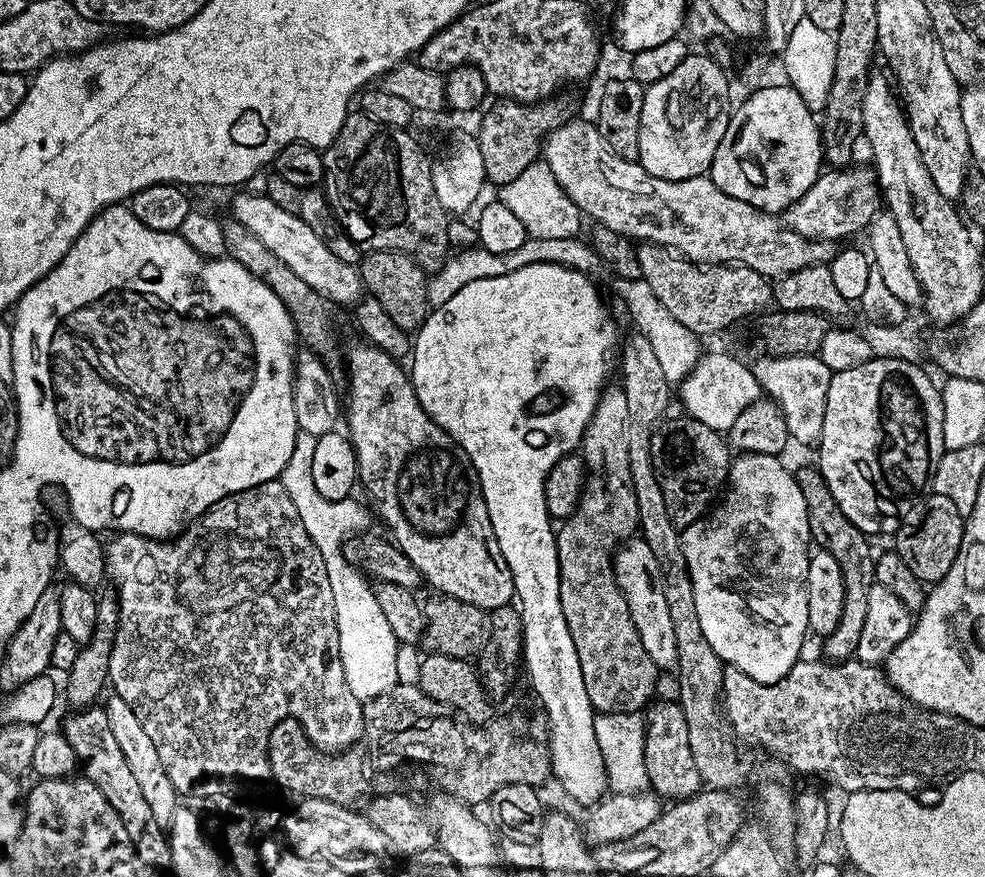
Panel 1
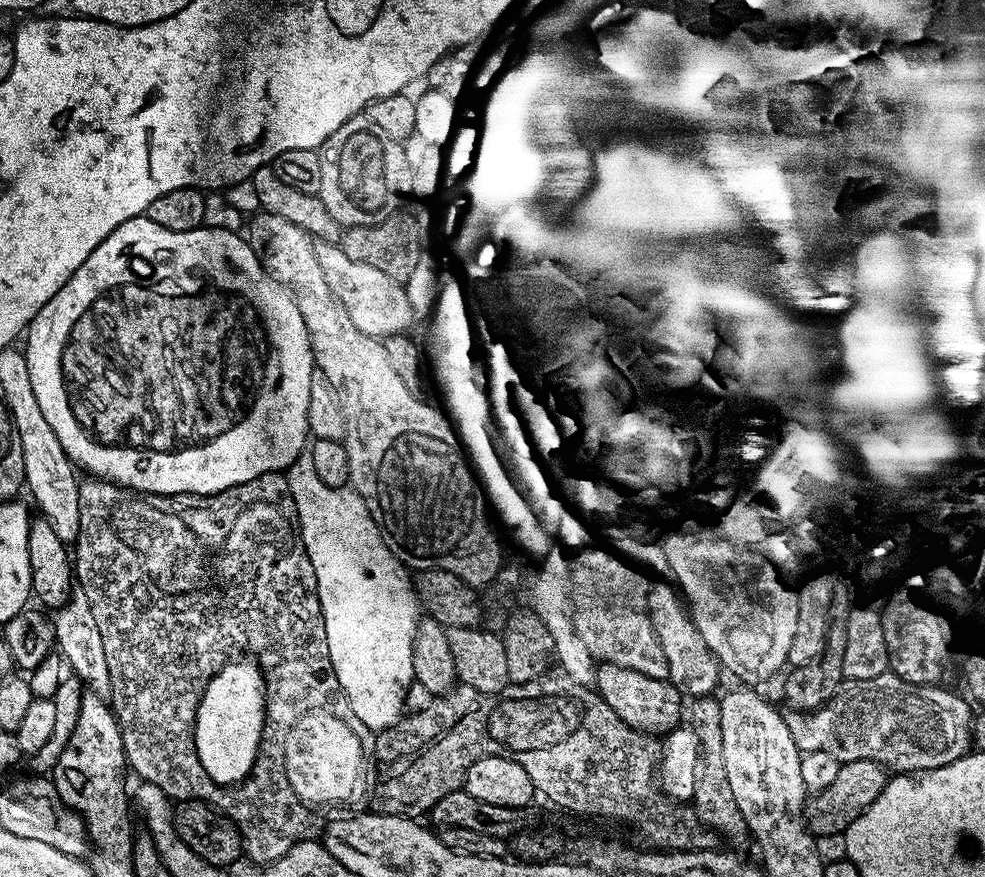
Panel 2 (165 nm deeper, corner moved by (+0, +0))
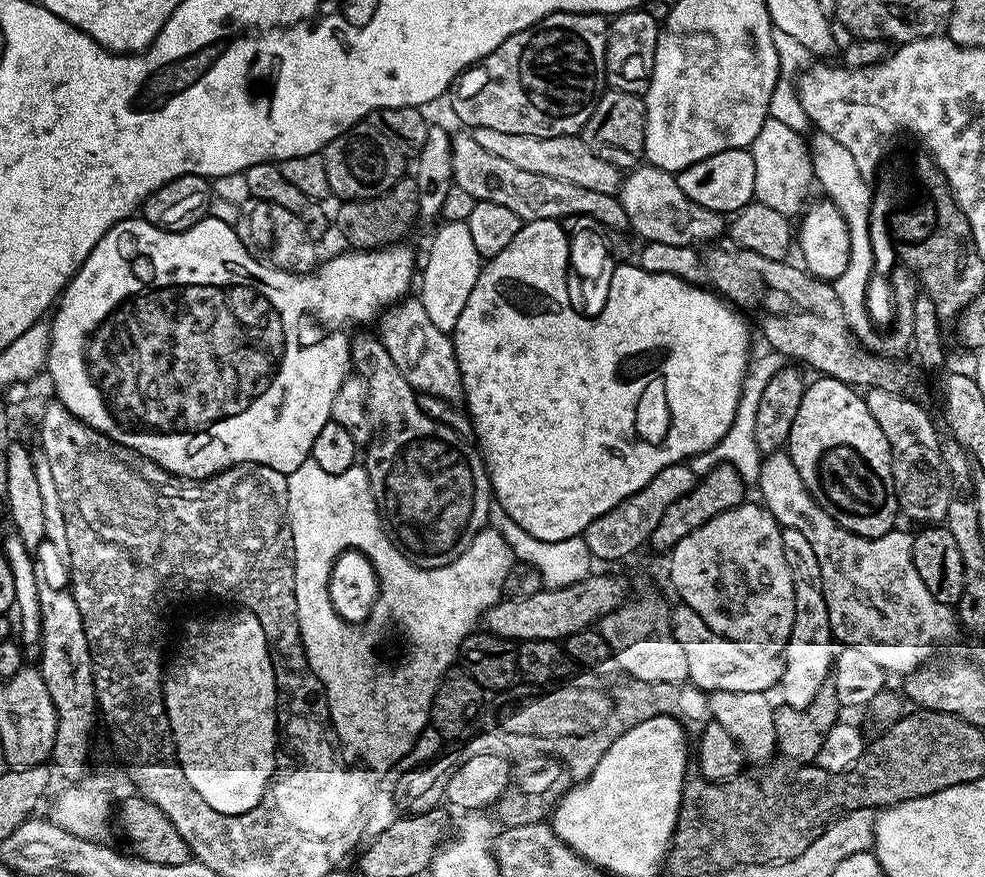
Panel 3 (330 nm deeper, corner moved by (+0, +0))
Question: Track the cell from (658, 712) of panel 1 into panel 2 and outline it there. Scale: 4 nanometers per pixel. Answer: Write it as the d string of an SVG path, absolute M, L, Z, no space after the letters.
M601 663L595 669L594 688L600 691L599 699L607 708L614 710L614 714L618 714L621 722L633 732L660 738L681 727L682 693L668 680L654 680L644 674L638 674L636 670Z

